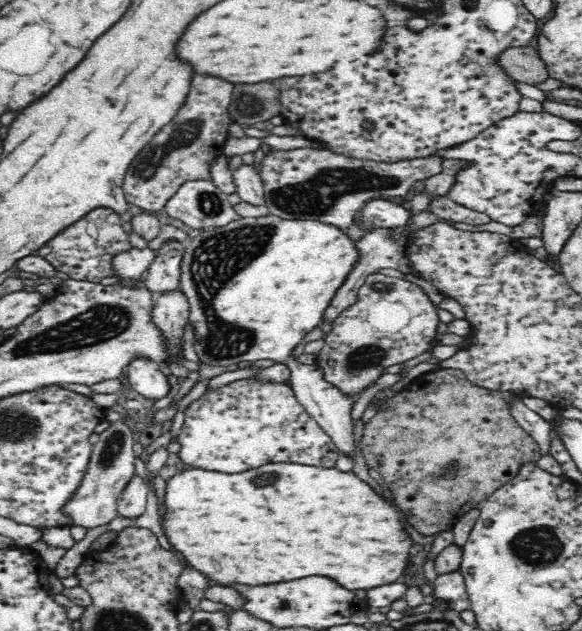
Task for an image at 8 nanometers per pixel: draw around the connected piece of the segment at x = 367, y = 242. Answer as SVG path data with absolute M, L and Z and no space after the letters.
M411 221L406 227L402 227L402 229L373 229L372 231L366 231L358 241L354 242L354 246L356 246L356 254L358 254L356 263L352 265L350 273L347 273L346 277L344 277L345 281L341 284L336 296L332 299L330 306L326 309L323 321L319 327L321 327L324 322L332 323L332 321L336 320L342 314L343 310L351 307L358 301L358 291L365 283L368 275L375 274L379 269L384 268L398 269L398 271L402 271L402 273L406 274L411 273L411 267L406 258L406 253L402 253L402 245L398 245L395 241L390 239L390 235L395 231L408 231L410 224Z

